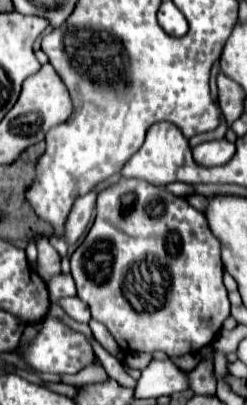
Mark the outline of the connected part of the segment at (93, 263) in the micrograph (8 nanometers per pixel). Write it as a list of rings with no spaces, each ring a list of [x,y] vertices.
[[[122,176],[116,184],[98,192],[96,220],[70,256],[70,266],[78,296],[90,306],[92,318],[106,324],[124,352],[162,350],[170,358],[198,352],[218,336],[222,322],[230,316],[228,292],[222,282],[220,242],[210,232],[206,216],[184,198],[172,196],[146,180]]]

